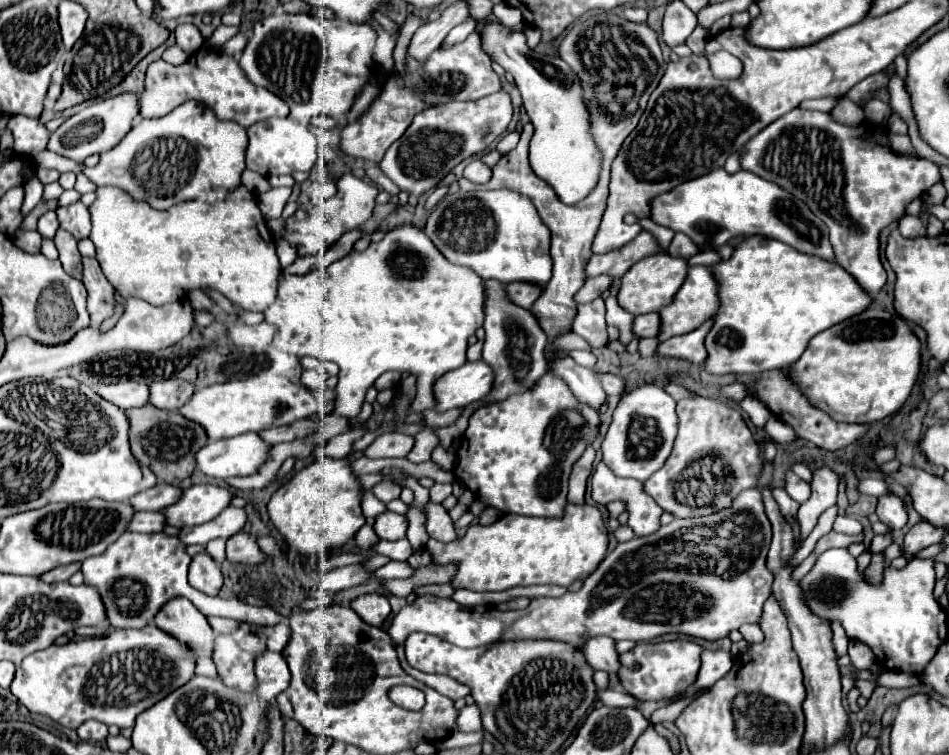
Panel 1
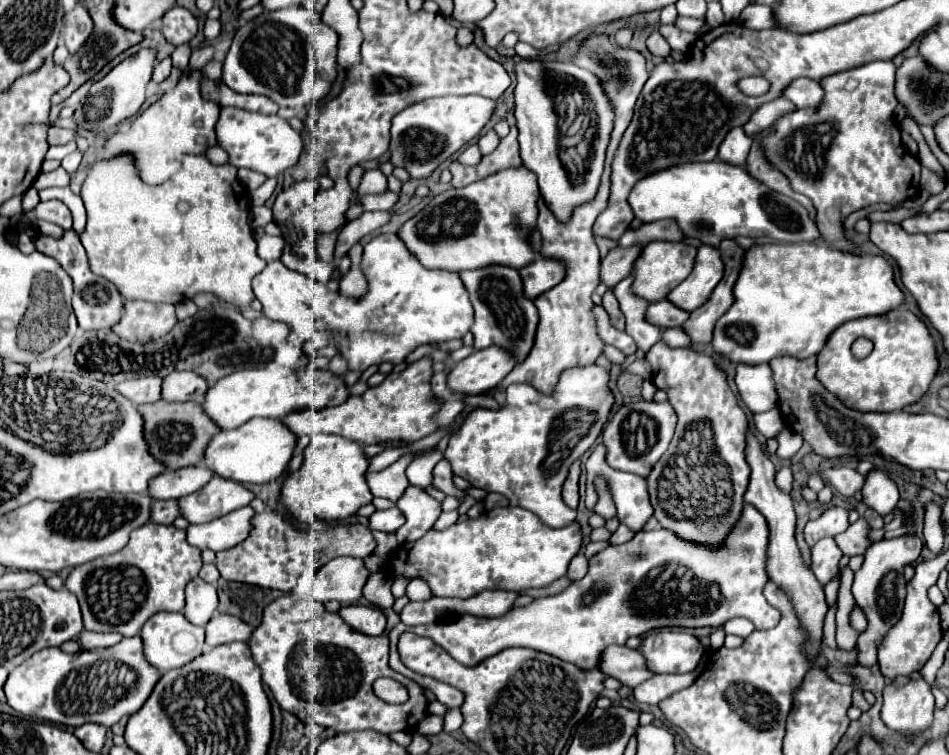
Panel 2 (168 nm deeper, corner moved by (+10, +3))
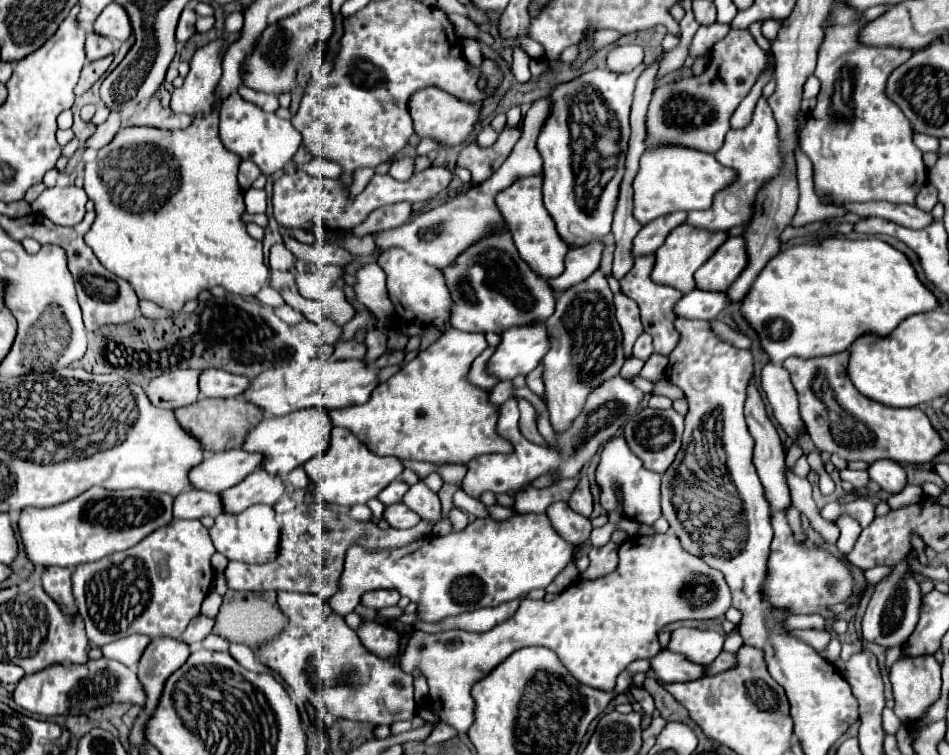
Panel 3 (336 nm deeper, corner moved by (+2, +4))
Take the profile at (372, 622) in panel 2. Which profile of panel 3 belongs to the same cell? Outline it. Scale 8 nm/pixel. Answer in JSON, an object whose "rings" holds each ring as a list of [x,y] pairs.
{"rings":[[[363,620],[357,636],[371,654],[383,660],[393,660],[399,654],[399,634],[375,620]]]}

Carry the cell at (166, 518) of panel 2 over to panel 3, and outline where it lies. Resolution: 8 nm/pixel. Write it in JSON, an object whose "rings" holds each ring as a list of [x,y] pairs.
{"rings":[[[187,490],[175,498],[173,516],[175,518],[203,518],[203,516],[219,516],[223,514],[221,494],[205,492],[205,490]]]}

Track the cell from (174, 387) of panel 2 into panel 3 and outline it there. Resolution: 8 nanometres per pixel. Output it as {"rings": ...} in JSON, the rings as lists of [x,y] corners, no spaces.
{"rings":[[[205,370],[201,374],[201,394],[209,398],[239,396],[251,386],[251,378],[229,374],[225,370]]]}

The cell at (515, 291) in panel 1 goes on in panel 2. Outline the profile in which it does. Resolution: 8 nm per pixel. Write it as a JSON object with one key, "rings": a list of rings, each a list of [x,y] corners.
{"rings":[[[539,257],[537,261],[533,261],[533,265],[519,269],[519,275],[523,281],[525,297],[535,299],[563,279],[563,265],[559,261]]]}

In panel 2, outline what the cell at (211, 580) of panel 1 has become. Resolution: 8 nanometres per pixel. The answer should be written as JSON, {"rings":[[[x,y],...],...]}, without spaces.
{"rings":[[[195,577],[185,587],[185,595],[187,595],[187,605],[185,605],[185,611],[183,611],[185,617],[191,623],[205,625],[213,617],[213,613],[217,609],[215,585],[203,581],[201,577]]]}

